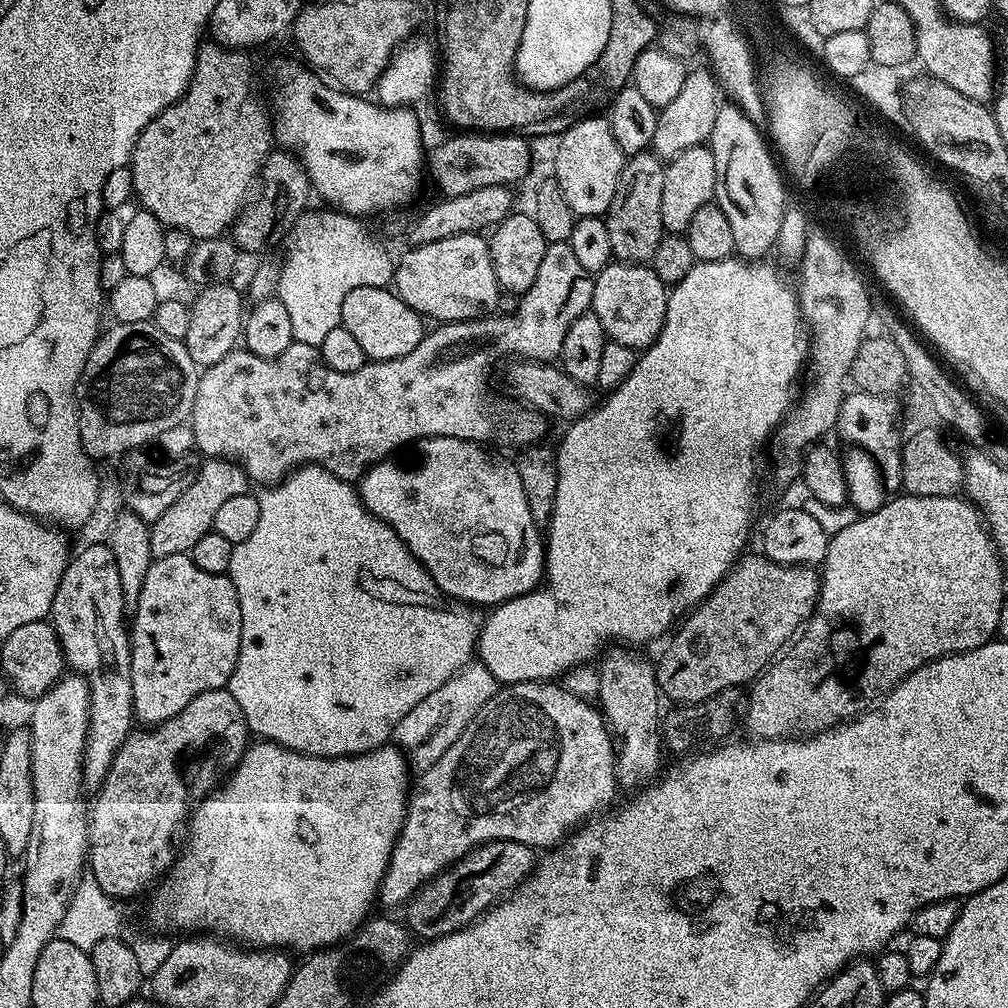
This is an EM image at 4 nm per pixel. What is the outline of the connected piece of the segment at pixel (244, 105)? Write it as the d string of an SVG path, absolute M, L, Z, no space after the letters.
M208 42L201 43L196 55L194 74L187 90L170 107L162 110L162 114L158 114L158 118L154 118L144 127L132 151L132 159L130 161L132 190L135 199L137 201L140 199L139 207L152 212L154 218L158 218L165 229L176 228L187 236L191 236L193 241L214 240L223 237L231 229L236 217L240 215L241 210L249 203L250 195L248 196L248 191L251 190L252 183L255 180L257 183L258 177L261 175L262 169L274 148L274 120L270 115L269 105L265 101L264 105L260 101L259 94L256 93L256 72L252 69L252 60L248 56L251 55L244 50L233 50L215 42L209 42L209 44Z

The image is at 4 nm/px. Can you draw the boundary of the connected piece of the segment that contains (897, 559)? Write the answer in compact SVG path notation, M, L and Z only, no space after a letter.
M896 494L891 498L885 499L883 506L873 512L865 512L855 517L857 520L849 522L845 528L840 528L837 532L831 533L828 541L828 549L826 550L826 558L822 565L822 571L819 573L820 578L820 599L816 601L816 609L812 611L812 617L809 618L807 624L804 625L802 631L769 663L768 667L751 681L750 687L746 692L746 708L748 704L748 728L756 738L804 738L809 734L824 732L828 728L835 728L836 725L845 723L849 720L855 720L862 712L868 711L877 702L884 699L889 692L893 692L902 681L910 675L914 670L918 670L923 664L928 664L932 660L940 660L944 656L952 656L956 652L969 652L978 646L987 644L989 640L997 635L996 627L1000 624L1000 615L1004 612L1004 576L1005 569L1000 566L1000 556L996 552L996 545L992 543L991 535L986 527L986 521L979 508L972 503L971 500L963 495L955 496L910 496L907 494Z

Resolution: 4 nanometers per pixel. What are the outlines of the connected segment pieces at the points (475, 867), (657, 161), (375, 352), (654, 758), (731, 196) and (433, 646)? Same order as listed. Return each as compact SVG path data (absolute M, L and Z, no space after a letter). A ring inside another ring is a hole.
M491 840L467 852L459 862L428 881L406 905L406 927L421 941L449 936L472 924L494 904L512 895L532 874L538 863L533 849L513 840Z
M652 150L637 152L625 159L614 202L610 202L606 213L610 250L617 261L643 264L651 261L654 250L658 250L658 242L662 242L666 234L662 226L662 182L665 167L665 161Z
M358 286L358 290L350 290L350 294L342 298L340 323L350 330L350 335L362 346L369 361L402 358L410 354L426 335L425 321L420 313L406 306L391 287Z
M624 646L621 652L612 652L603 657L604 665L599 665L600 690L598 707L608 721L608 727L616 743L616 778L621 789L640 790L653 783L661 775L660 748L662 752L662 693L656 681L656 664L643 656L643 651Z
M724 102L719 105L713 132L708 136L706 144L714 154L714 203L722 210L722 214L726 214L726 219L730 222L736 252L745 260L767 257L767 252L772 252L776 247L786 209L784 180L780 177L782 172L774 159L769 141L754 123L746 118L746 114L738 105Z
M305 464L303 468L289 472L280 483L265 487L259 497L258 527L250 533L246 542L233 547L226 573L234 582L238 606L242 610L238 662L226 687L230 694L234 694L234 702L242 706L249 733L260 740L271 740L274 744L281 744L284 748L307 756L362 756L373 752L375 748L385 747L396 728L395 743L406 753L409 765L416 770L434 766L434 762L438 762L438 758L442 758L442 754L446 754L446 750L458 742L462 730L470 726L478 710L482 710L482 706L486 706L486 702L490 702L490 698L498 691L494 674L490 674L484 664L468 664L468 659L471 656L473 659L480 642L482 616L476 613L479 611L471 604L453 600L440 592L430 574L416 561L414 554L410 554L394 529L365 508L360 501L359 491L349 481L330 474L328 469L321 468L319 464Z

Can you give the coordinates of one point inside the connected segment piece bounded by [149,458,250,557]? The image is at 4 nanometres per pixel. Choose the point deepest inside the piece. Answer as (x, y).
(184, 521)

